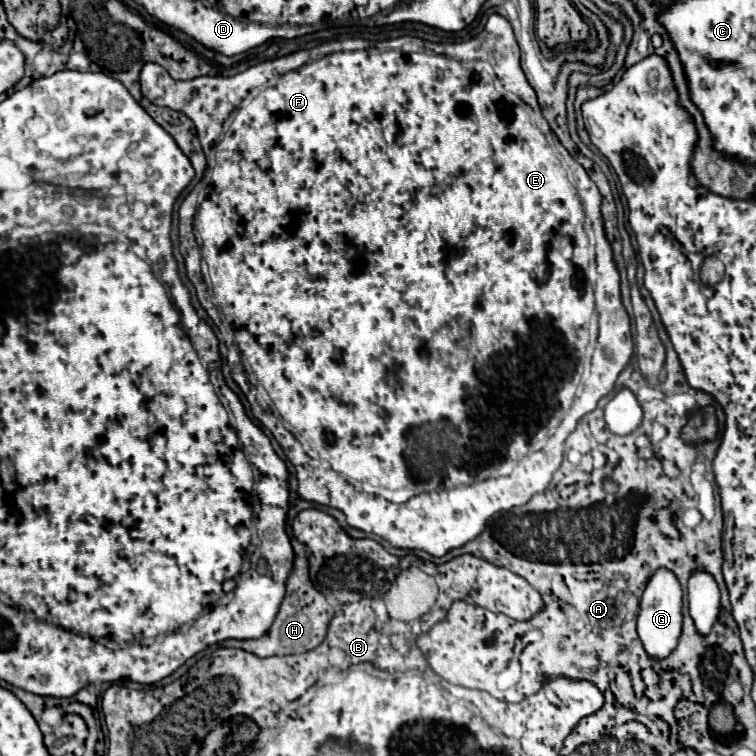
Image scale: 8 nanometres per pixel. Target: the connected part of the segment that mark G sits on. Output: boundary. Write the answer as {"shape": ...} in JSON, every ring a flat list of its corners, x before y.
{"shape":[[664,567,656,569,648,579,644,595,640,599,640,615,638,615,638,635,644,643,644,649,654,659,668,657,680,637,682,631,682,587,676,575]]}

